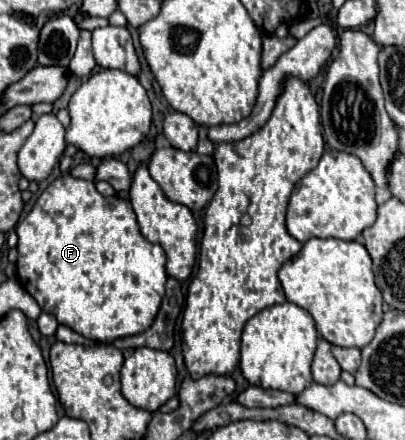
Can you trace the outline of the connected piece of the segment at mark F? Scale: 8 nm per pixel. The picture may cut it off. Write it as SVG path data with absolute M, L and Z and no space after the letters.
M67 174L43 190L31 212L19 222L17 236L17 280L37 300L43 312L55 314L59 324L101 342L141 334L153 324L165 296L167 258L159 244L151 244L141 236L129 200L101 196L95 190L95 182Z

